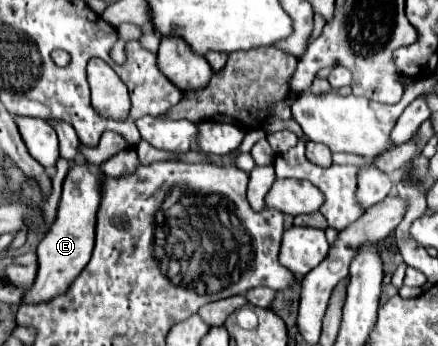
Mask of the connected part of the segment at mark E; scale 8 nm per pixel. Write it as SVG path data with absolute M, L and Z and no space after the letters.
M73 165L69 169L63 181L63 195L57 219L37 247L37 257L39 257L37 279L33 287L23 295L23 303L29 305L47 303L67 293L71 283L85 269L95 245L95 217L99 209L99 193L101 193L101 179L99 175L93 175L87 165Z

